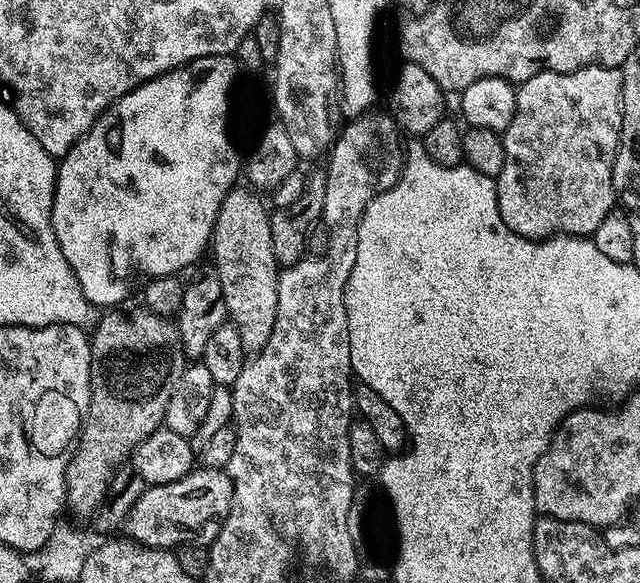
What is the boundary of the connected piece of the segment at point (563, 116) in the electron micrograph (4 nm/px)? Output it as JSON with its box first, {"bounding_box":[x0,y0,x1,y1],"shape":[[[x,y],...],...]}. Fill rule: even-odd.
{"bounding_box":[496,67,624,241],"shape":[[[579,67],[577,71],[543,71],[516,87],[516,108],[514,117],[508,128],[502,132],[506,149],[506,165],[502,165],[502,173],[496,178],[496,208],[505,225],[514,233],[527,239],[543,241],[553,237],[591,237],[602,225],[603,219],[617,206],[618,200],[612,170],[616,160],[616,150],[620,148],[620,94],[624,73],[620,67]]]}

